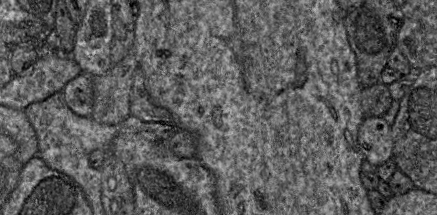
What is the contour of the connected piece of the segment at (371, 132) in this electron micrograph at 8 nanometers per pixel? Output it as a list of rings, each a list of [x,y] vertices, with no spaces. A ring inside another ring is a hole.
[[[382,116],[364,118],[358,130],[357,142],[365,160],[375,167],[392,159],[391,125]]]

